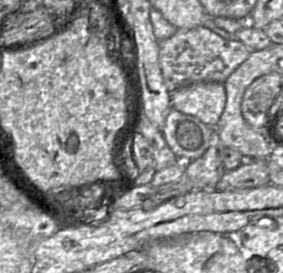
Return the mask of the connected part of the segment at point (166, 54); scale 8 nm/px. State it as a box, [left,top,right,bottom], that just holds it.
[159,26,254,92]

